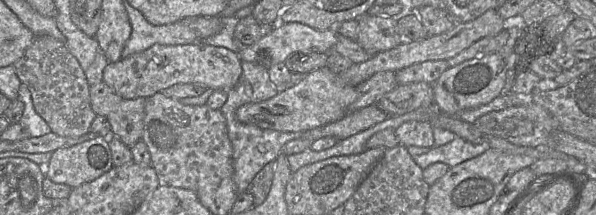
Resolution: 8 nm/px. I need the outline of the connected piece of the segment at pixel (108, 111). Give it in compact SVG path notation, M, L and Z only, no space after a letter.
M104 81L91 85L89 93L92 110L108 119L111 134L129 148L142 139L145 98L124 99Z

